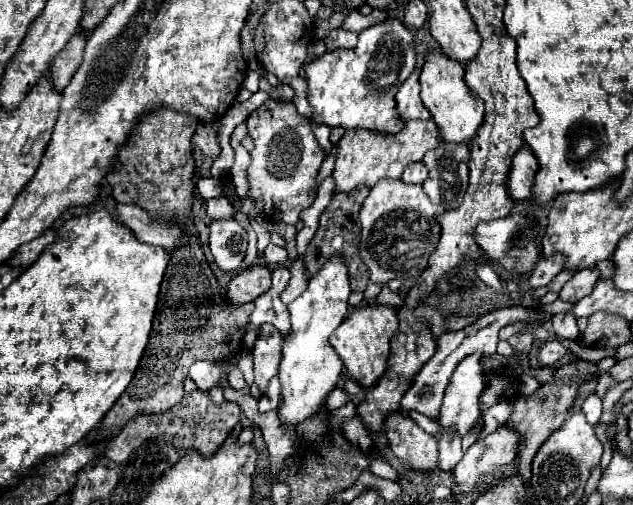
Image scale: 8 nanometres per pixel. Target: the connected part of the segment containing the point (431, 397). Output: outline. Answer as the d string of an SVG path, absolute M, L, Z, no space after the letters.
M504 306L498 308L494 312L488 312L486 316L482 316L476 324L466 326L464 330L448 330L440 336L438 340L438 350L436 354L424 364L424 368L418 372L418 376L412 382L412 388L404 394L402 398L402 408L404 410L416 410L424 416L430 416L432 420L438 418L440 412L440 404L444 398L444 390L448 386L448 380L456 368L456 364L460 364L460 360L464 360L464 356L470 356L472 352L484 352L486 356L492 356L496 352L496 344L498 344L498 330L508 326L508 324L516 324L516 322L528 322L528 324L536 324L536 322L548 322L552 320L552 312L548 310L538 310L538 308L526 308L526 306Z

